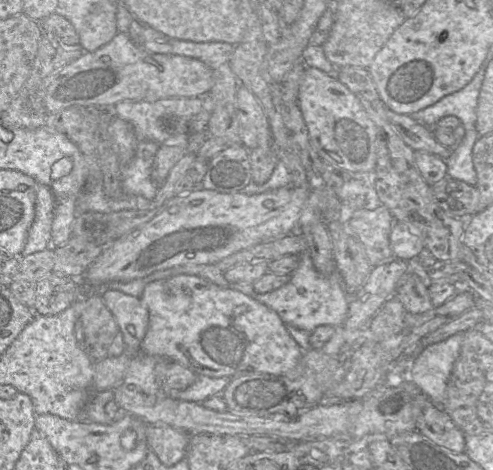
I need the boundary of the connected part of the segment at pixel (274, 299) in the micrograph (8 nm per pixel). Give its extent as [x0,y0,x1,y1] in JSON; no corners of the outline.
[147,250,350,333]

